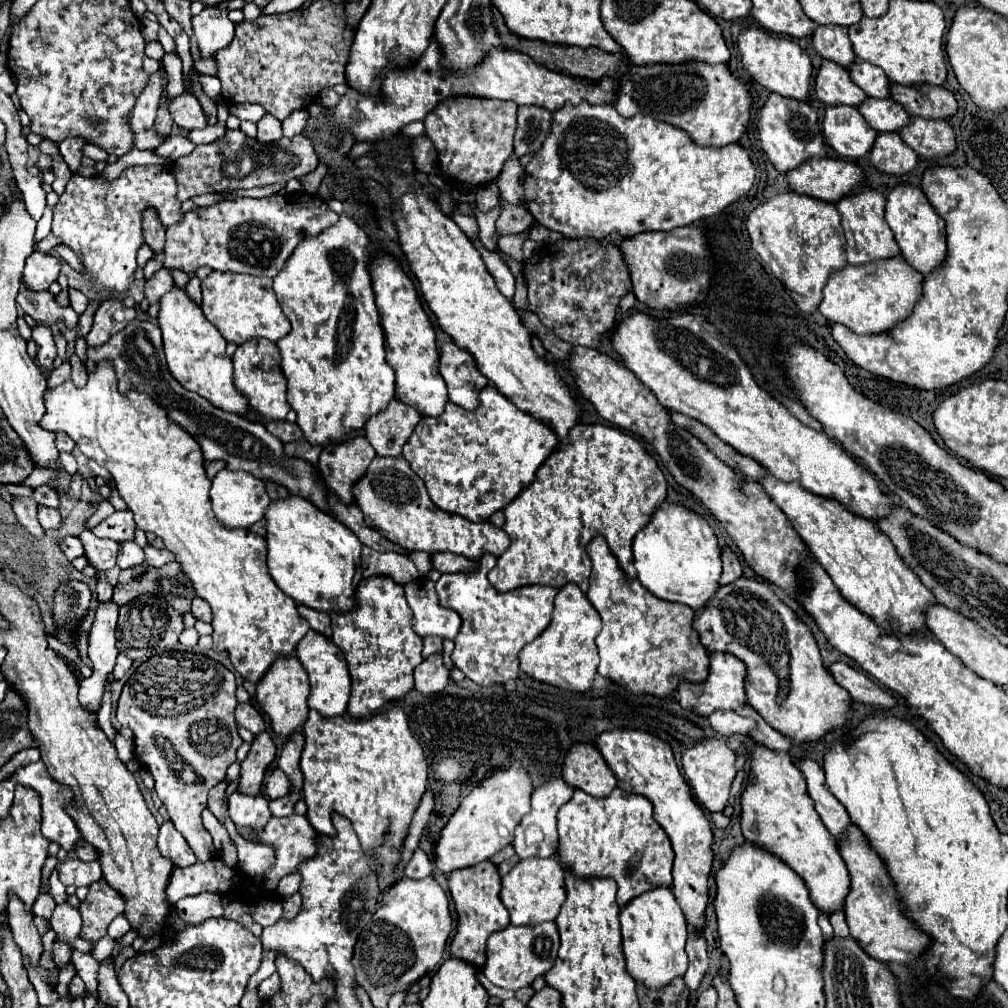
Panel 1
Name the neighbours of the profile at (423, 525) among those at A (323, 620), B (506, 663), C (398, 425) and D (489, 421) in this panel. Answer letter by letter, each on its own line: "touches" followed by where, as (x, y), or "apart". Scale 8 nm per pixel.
A: apart
B: touches (486, 554)
C: touches (388, 456)
D: touches (430, 497)

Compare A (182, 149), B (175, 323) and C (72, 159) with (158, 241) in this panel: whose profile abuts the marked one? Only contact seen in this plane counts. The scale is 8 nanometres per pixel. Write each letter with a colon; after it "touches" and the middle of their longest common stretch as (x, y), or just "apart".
A: apart
B: apart
C: apart

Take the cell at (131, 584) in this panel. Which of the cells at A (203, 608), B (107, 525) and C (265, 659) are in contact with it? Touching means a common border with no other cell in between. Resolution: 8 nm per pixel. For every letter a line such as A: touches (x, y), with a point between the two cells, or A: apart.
A: touches (191, 603)
B: apart
C: touches (187, 576)

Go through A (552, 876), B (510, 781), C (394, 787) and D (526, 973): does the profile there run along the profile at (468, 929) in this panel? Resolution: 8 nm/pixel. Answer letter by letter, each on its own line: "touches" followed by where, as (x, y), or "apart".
A: touches (502, 900)
B: touches (468, 866)
C: apart
D: touches (486, 943)

